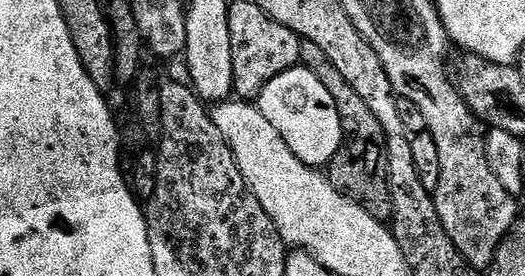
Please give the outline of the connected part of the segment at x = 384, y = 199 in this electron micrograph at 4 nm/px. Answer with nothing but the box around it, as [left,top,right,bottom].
[299,41,391,220]

